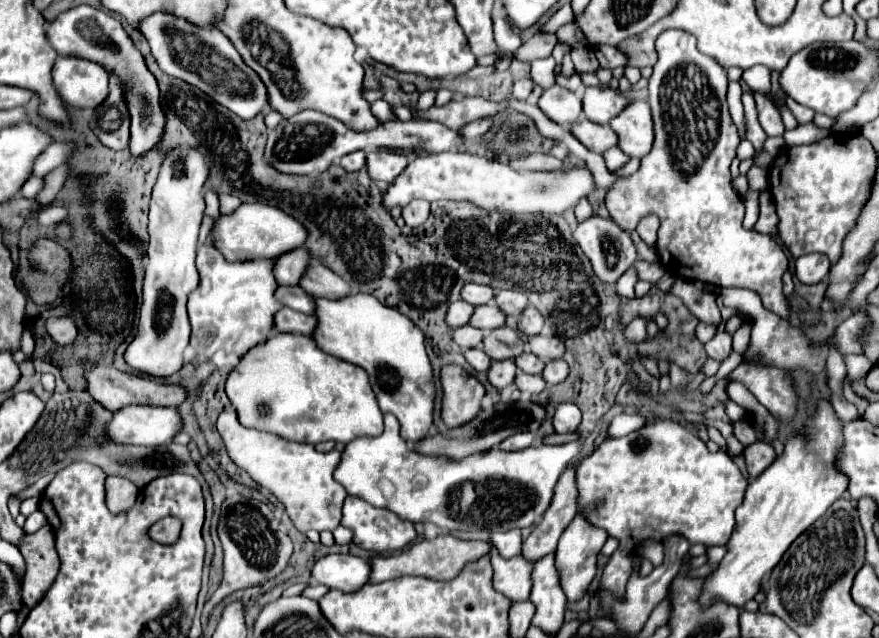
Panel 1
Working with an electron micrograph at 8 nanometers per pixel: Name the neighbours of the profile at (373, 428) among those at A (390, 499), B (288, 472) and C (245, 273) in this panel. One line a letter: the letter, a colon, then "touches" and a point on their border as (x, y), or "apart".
A: touches (371, 435)
B: touches (267, 430)
C: touches (259, 344)

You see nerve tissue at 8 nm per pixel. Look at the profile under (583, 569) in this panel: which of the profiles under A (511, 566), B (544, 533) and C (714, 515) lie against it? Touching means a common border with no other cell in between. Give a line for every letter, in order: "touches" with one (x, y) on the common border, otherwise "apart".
A: apart
B: touches (563, 532)
C: touches (593, 525)

